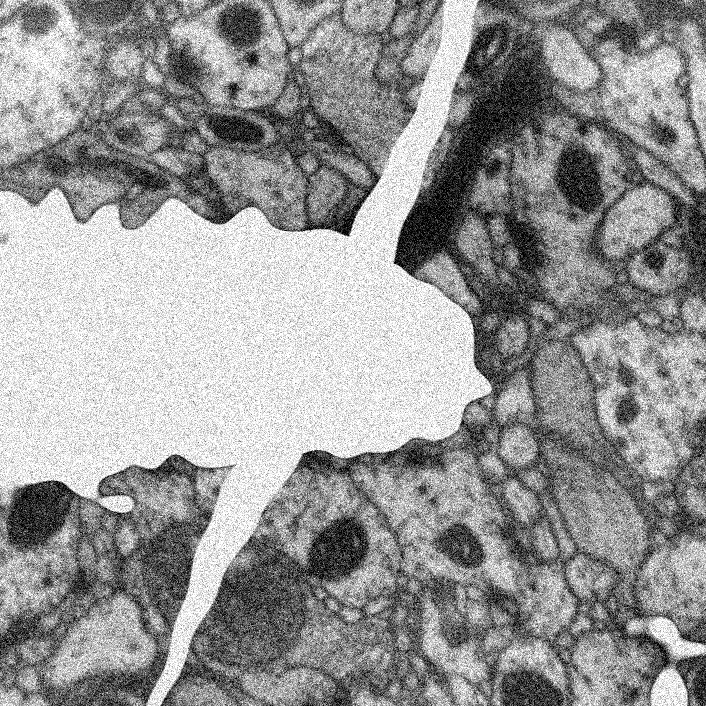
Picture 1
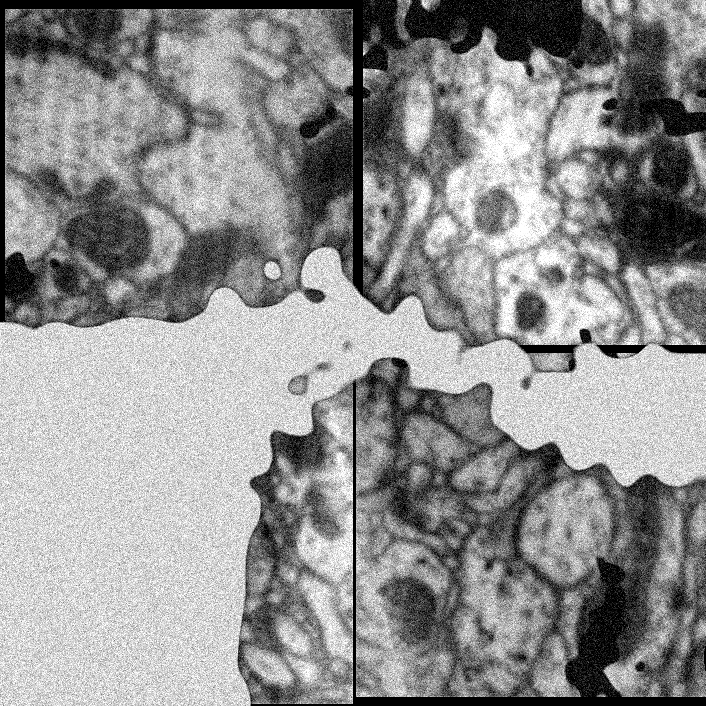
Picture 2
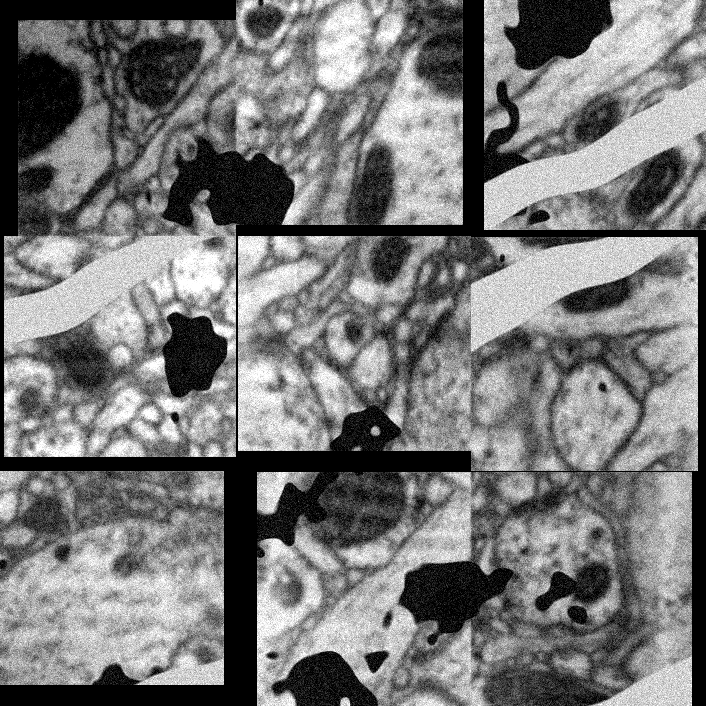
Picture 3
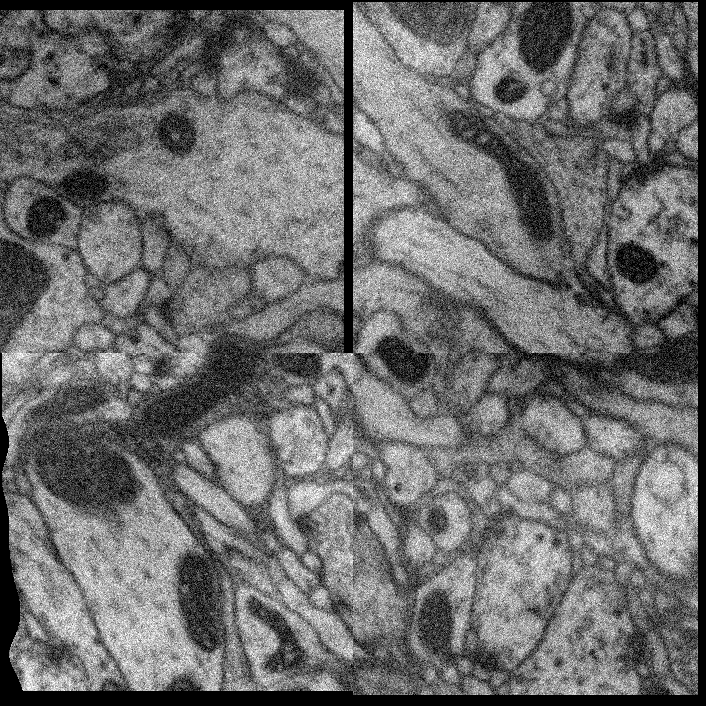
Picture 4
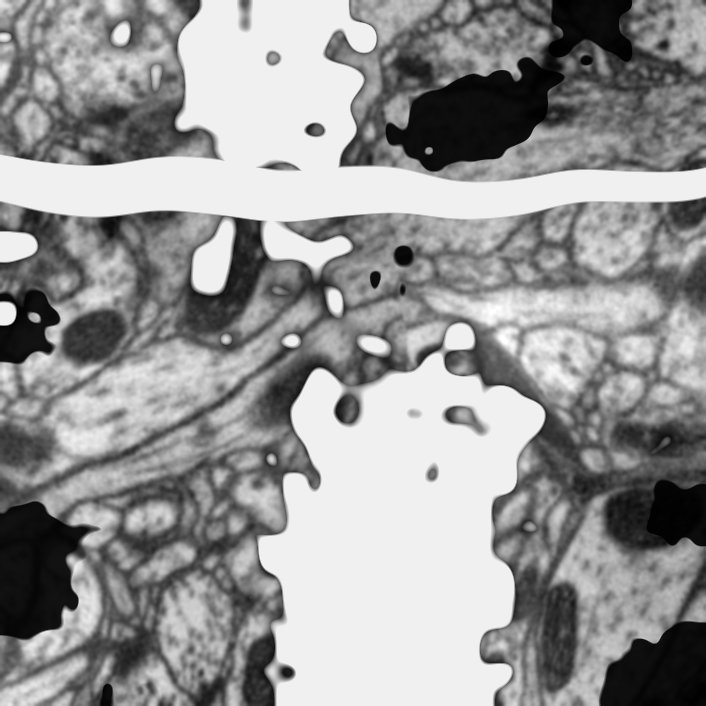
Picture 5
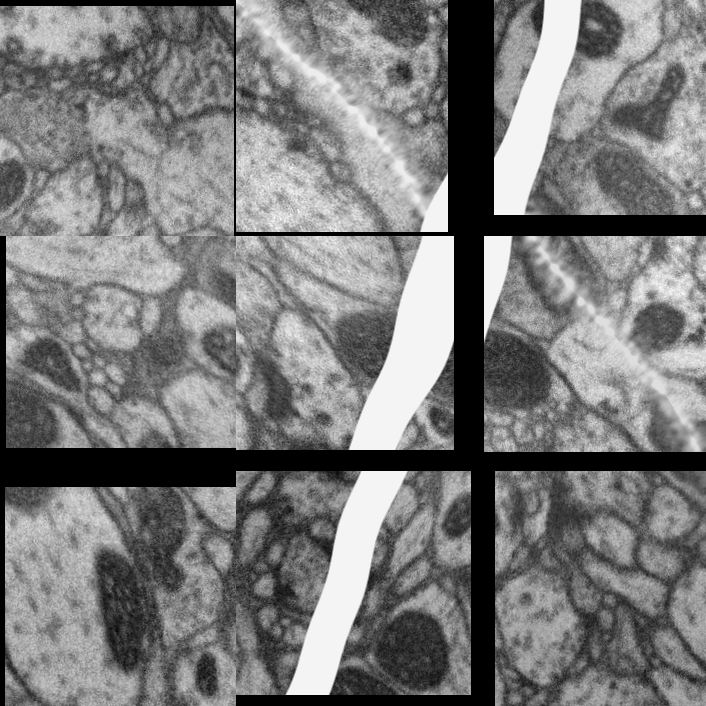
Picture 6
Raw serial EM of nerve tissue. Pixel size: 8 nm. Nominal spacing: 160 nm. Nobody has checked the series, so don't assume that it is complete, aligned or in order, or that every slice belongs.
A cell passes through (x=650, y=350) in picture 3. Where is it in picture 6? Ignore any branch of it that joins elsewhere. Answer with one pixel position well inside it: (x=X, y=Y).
(x=666, y=515)

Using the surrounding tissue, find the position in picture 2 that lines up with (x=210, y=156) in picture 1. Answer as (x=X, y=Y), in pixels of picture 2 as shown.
(x=156, y=45)

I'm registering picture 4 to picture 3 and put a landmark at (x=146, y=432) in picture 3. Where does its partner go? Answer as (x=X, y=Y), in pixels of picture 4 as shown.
(x=188, y=394)

